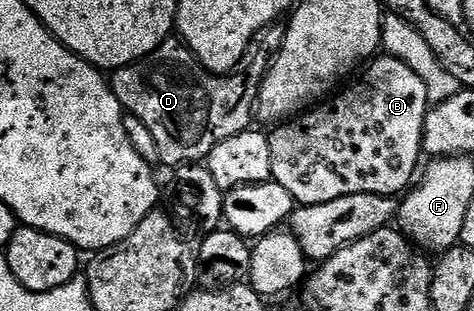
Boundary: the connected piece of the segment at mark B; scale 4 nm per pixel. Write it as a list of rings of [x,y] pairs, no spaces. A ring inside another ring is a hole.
[[[389,55],[377,56],[375,60],[363,70],[363,72],[364,71],[365,73],[362,74],[353,85],[346,86],[347,84],[345,84],[339,92],[335,95],[329,96],[323,103],[317,104],[315,107],[309,108],[307,111],[291,119],[285,120],[283,123],[277,124],[275,128],[273,128],[276,130],[274,130],[273,133],[269,132],[267,134],[268,143],[270,145],[272,180],[279,183],[282,187],[286,187],[286,191],[290,191],[292,200],[297,206],[330,203],[330,199],[342,199],[342,195],[362,195],[363,193],[369,193],[370,195],[390,197],[403,194],[405,190],[413,184],[414,174],[417,172],[416,160],[418,160],[419,157],[422,157],[424,117],[428,114],[430,108],[426,85],[422,83],[422,79],[420,79],[418,75],[415,74],[415,71],[403,62],[402,59],[391,57]]]

